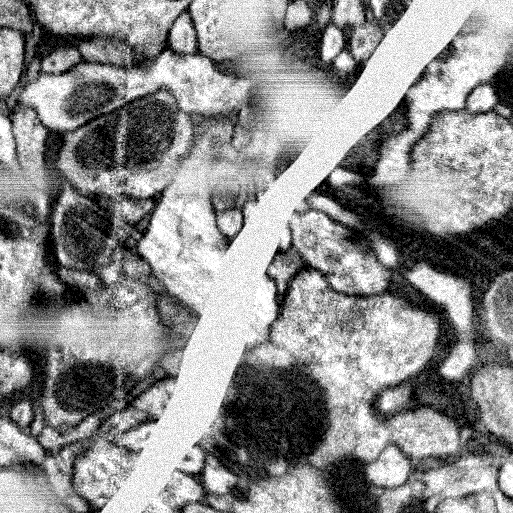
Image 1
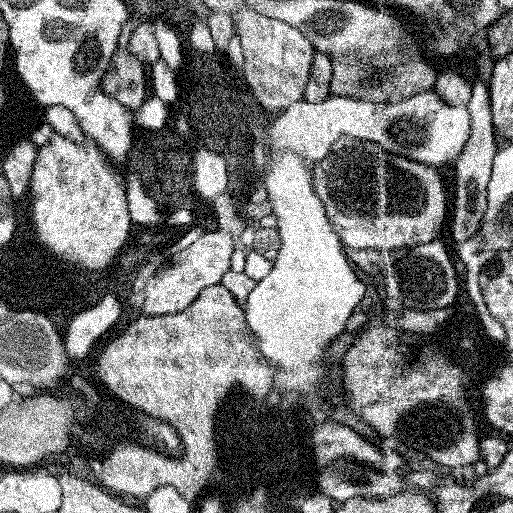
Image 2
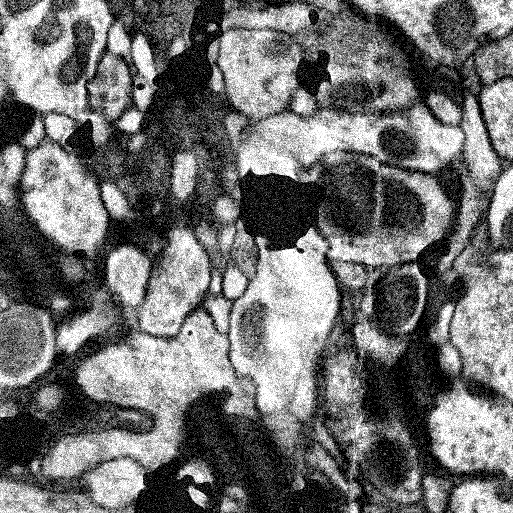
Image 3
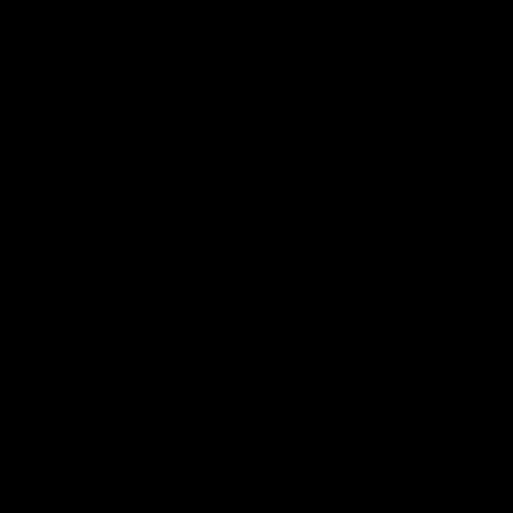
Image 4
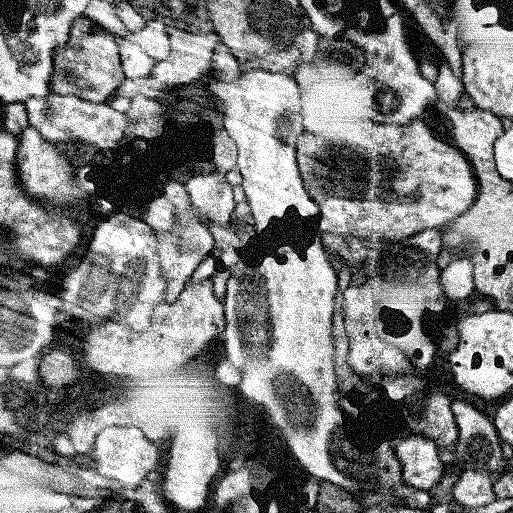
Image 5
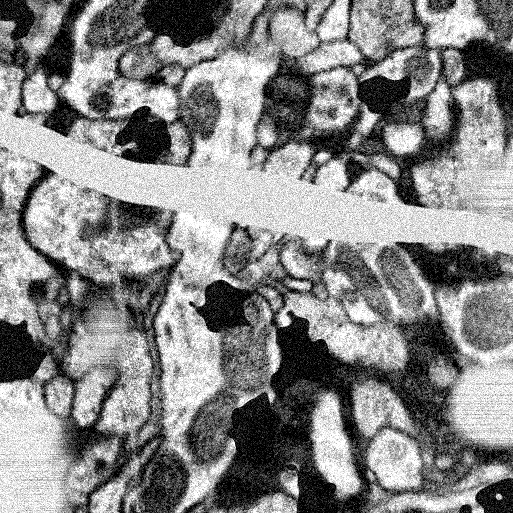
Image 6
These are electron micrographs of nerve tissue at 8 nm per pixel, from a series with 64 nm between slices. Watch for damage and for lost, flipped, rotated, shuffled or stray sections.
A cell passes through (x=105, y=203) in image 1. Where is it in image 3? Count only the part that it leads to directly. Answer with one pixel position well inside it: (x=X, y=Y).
(x=354, y=276)

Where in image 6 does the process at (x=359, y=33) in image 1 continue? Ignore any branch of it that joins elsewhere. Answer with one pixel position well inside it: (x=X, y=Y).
(x=383, y=19)

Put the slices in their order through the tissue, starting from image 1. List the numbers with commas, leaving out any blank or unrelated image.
1, 2, 3, 5, 6

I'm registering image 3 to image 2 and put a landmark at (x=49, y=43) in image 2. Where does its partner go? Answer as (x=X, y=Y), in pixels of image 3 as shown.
(x=48, y=44)

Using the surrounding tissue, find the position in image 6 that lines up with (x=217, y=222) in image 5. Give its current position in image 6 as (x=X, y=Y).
(x=265, y=243)

